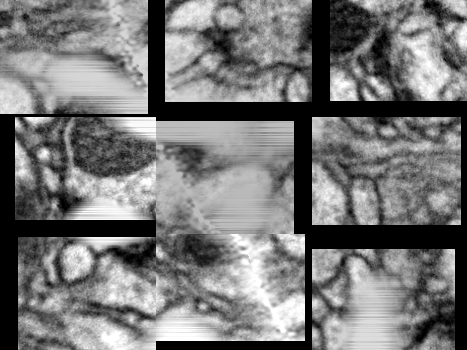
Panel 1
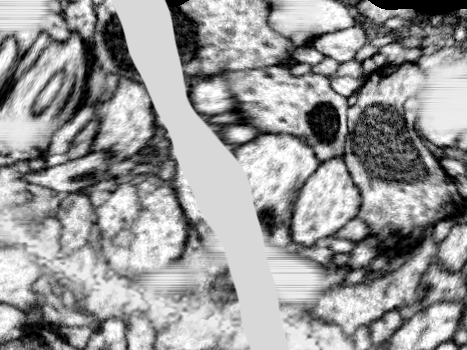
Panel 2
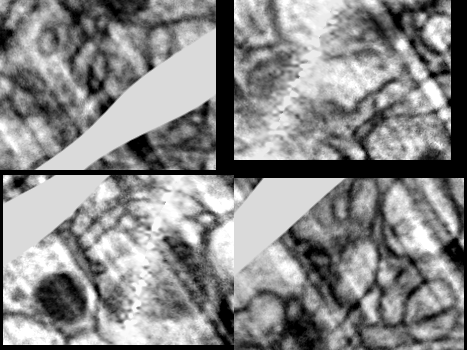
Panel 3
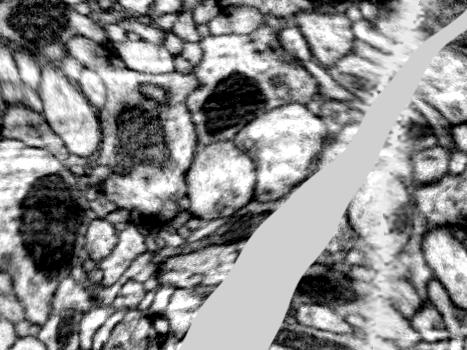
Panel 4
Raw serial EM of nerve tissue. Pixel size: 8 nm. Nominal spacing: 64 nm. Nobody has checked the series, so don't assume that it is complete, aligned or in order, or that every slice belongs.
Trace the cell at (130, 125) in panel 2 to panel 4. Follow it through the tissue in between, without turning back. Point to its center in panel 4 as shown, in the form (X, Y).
(327, 37)

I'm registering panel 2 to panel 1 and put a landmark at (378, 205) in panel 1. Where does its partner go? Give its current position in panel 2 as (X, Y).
(59, 223)

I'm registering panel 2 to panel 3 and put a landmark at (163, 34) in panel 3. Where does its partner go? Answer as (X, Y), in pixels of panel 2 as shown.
(223, 81)

